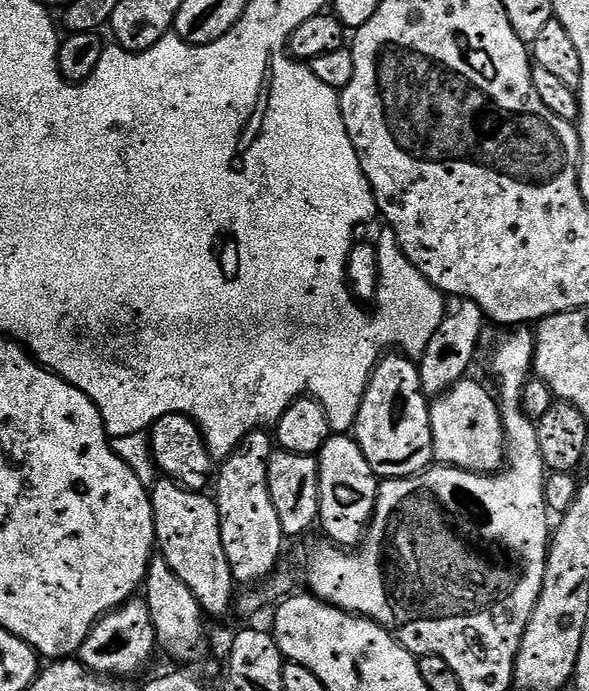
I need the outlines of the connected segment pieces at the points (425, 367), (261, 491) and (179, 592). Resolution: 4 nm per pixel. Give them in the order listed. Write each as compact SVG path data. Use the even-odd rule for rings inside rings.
M461 299L457 308L449 307L442 318L442 326L434 330L434 338L426 346L426 350L418 357L420 381L424 395L429 398L443 396L460 380L469 375L472 359L476 356L476 343L486 325L484 311L473 300Z
M264 430L248 432L246 438L232 451L231 456L219 465L218 475L214 480L214 499L216 509L220 511L220 529L222 530L222 546L226 550L226 562L230 562L232 579L240 586L256 586L268 579L277 571L280 551L284 548L286 537L278 522L278 510L274 510L274 502L268 489L268 459L274 451L274 440Z
M162 558L153 559L148 567L148 577L142 585L142 599L148 605L150 618L154 622L156 631L156 643L161 649L164 648L176 660L185 660L192 664L204 656L204 623L206 617L200 611L198 598L190 594L186 582L170 570L170 566Z

